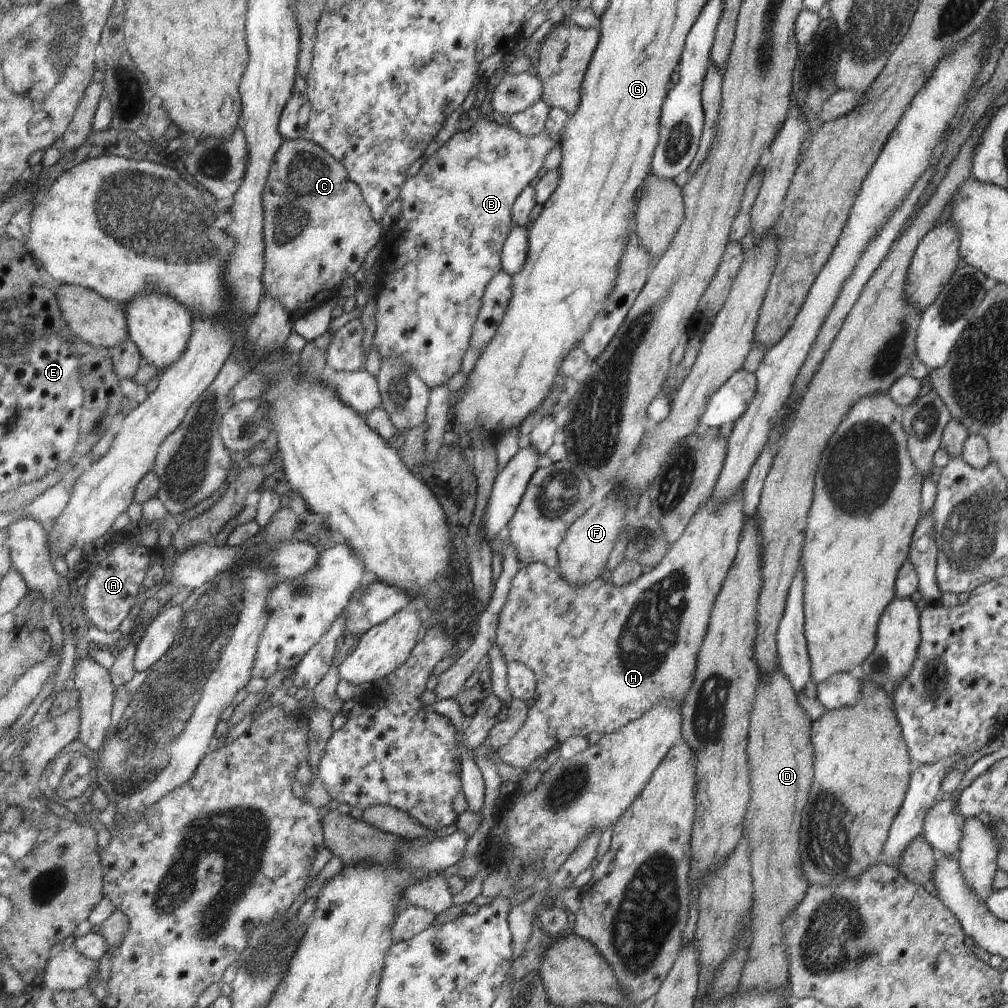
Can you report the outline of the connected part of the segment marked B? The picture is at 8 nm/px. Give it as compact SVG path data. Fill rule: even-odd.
M479 119L473 123L470 129L457 130L440 147L434 147L419 171L408 178L406 185L401 188L401 212L399 214L401 220L397 222L397 226L393 226L393 230L389 234L389 240L385 242L385 252L381 252L378 269L380 287L376 296L376 310L373 311L377 317L377 320L375 320L377 330L375 330L375 340L373 342L379 350L379 354L381 354L381 360L399 360L399 362L409 364L411 368L415 368L419 378L423 378L423 382L426 382L427 386L431 388L445 386L461 370L465 352L471 345L471 336L473 336L475 324L483 306L483 296L485 296L487 286L495 278L495 274L499 274L502 270L502 252L507 238L510 237L511 226L514 224L513 206L523 190L537 178L539 170L545 164L545 158L547 158L549 150L559 145L559 140L560 137L553 138L551 134L547 134L547 130L543 131L543 134L535 136L535 138L529 138L529 136L517 134L514 127L509 125L498 124L493 119Z

